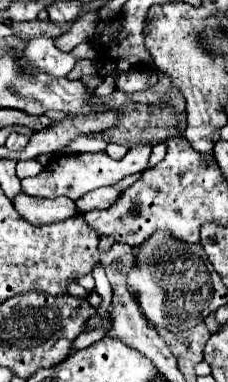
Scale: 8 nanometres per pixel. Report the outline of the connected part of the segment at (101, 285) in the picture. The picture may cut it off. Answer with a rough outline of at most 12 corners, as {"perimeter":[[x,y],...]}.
{"perimeter":[[97,264],[91,274],[95,291],[103,298],[97,312],[109,317],[113,293],[105,268]]}

